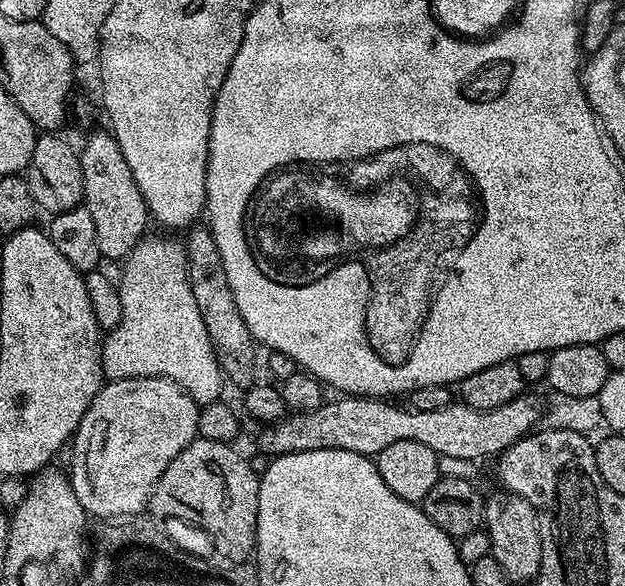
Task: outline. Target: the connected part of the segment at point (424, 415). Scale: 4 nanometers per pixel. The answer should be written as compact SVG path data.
M522 394L506 406L498 406L494 410L474 410L469 404L453 402L447 404L442 410L422 410L413 412L407 407L399 408L399 403L389 402L384 398L374 396L350 396L345 395L340 400L329 399L318 405L312 412L293 412L285 415L284 419L275 421L271 426L265 427L260 436L261 453L275 458L285 456L291 452L305 452L306 450L350 450L354 454L362 454L376 458L386 446L391 446L400 439L412 439L428 446L436 452L437 456L448 460L484 460L487 456L499 457L514 442L527 435L539 423L542 414L542 404L529 394Z

